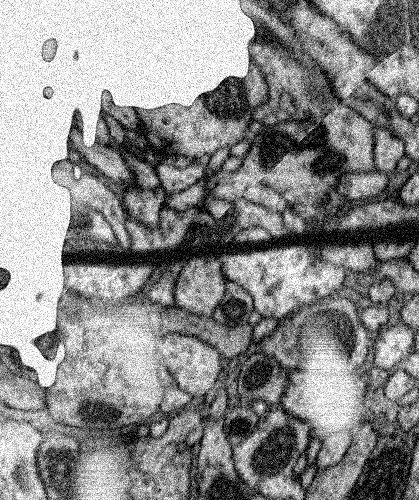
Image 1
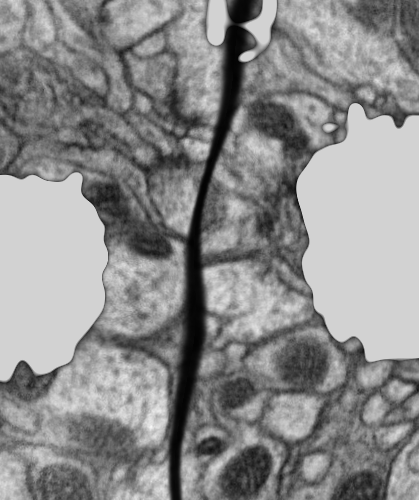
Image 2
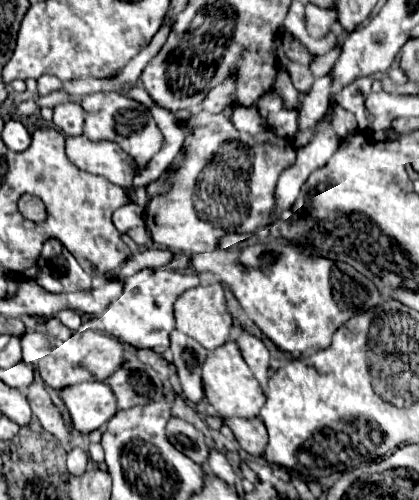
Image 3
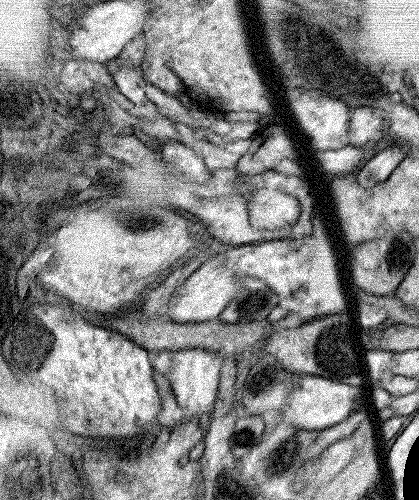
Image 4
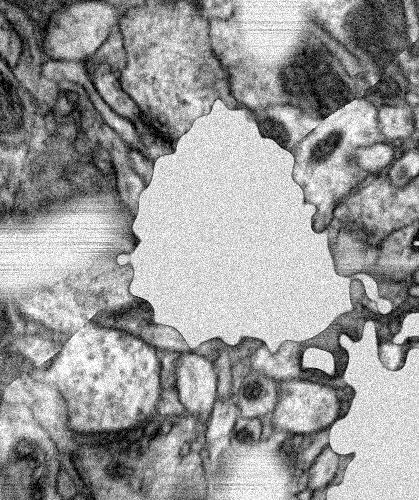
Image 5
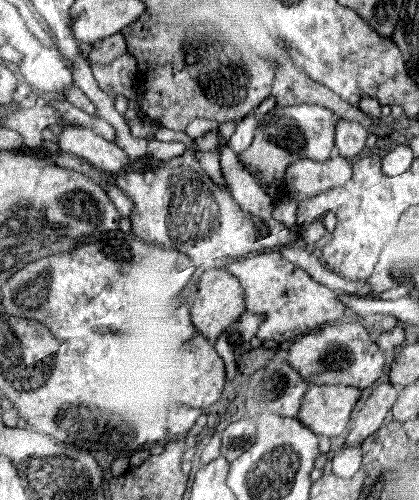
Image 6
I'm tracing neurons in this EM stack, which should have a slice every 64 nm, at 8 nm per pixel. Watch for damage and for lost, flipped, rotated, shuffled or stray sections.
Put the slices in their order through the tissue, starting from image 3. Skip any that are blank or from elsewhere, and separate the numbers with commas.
3, 6, 2, 1, 4, 5

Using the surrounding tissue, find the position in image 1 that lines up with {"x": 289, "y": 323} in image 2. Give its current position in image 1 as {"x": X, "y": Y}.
{"x": 314, "y": 298}

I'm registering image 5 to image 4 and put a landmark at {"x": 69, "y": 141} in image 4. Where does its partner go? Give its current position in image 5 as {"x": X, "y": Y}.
{"x": 48, "y": 145}

